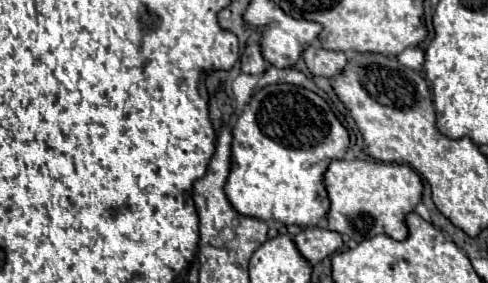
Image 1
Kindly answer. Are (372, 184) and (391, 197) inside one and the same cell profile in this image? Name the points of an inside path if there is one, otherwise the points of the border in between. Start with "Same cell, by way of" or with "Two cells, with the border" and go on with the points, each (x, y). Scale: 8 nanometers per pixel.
Same cell, by way of (385, 181)

